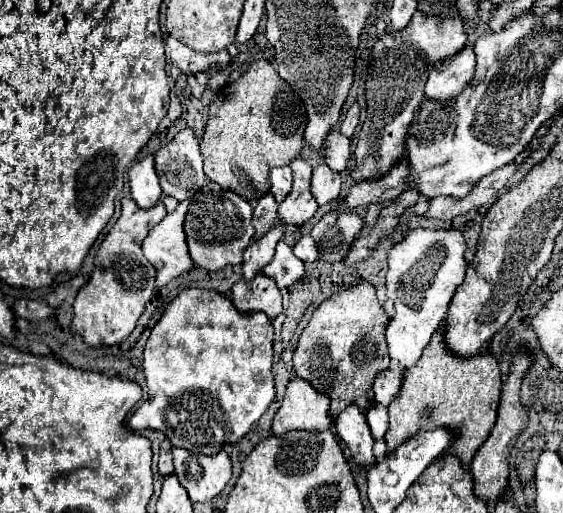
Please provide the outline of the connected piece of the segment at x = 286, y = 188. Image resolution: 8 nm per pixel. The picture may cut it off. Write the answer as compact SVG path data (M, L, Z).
M281 166L281 168L275 168L271 170L271 194L275 196L277 202L285 200L285 196L291 192L291 182L293 182L293 174L291 174L291 168L289 166Z

